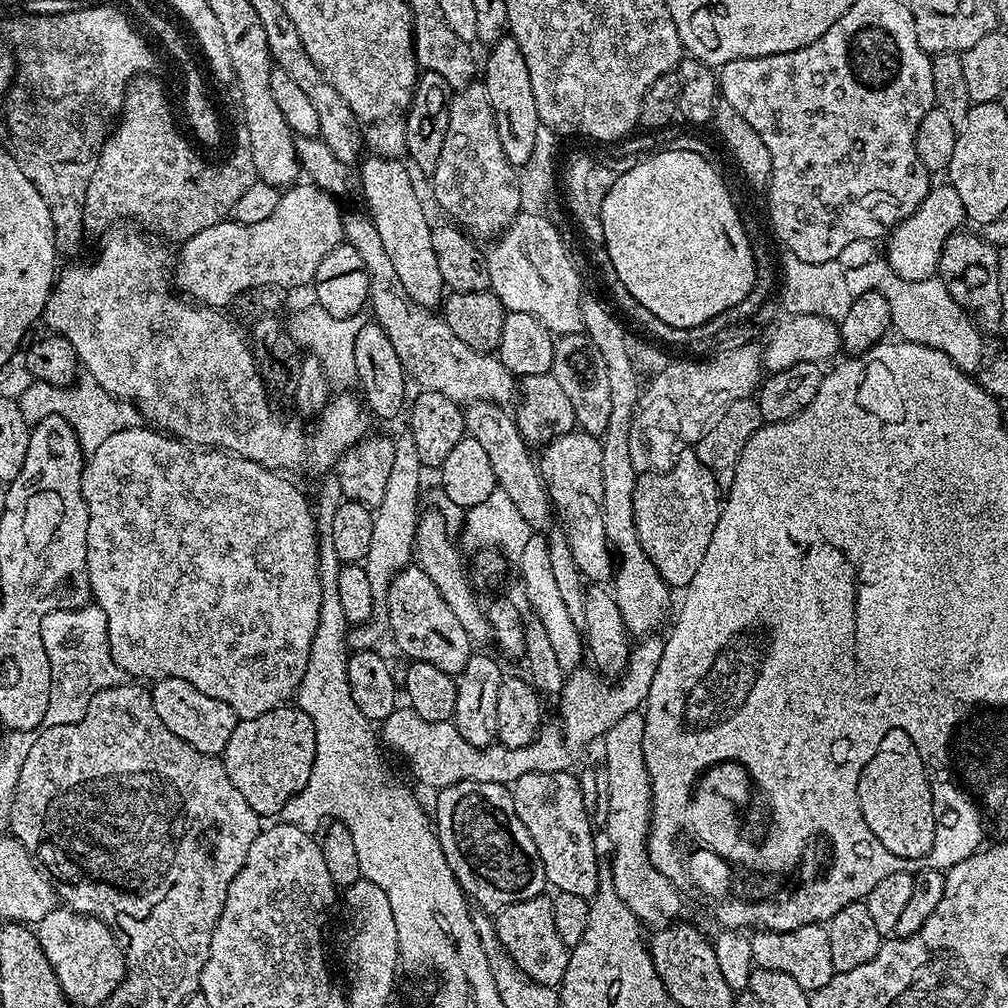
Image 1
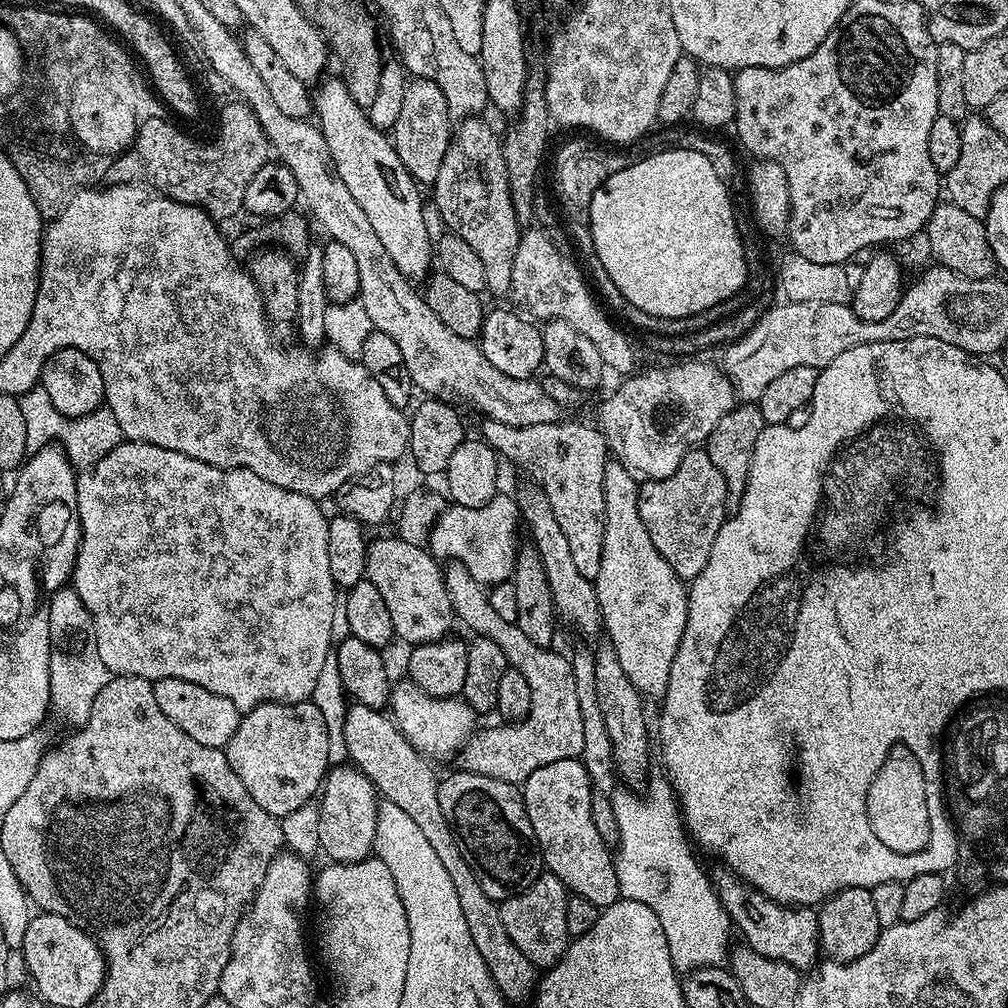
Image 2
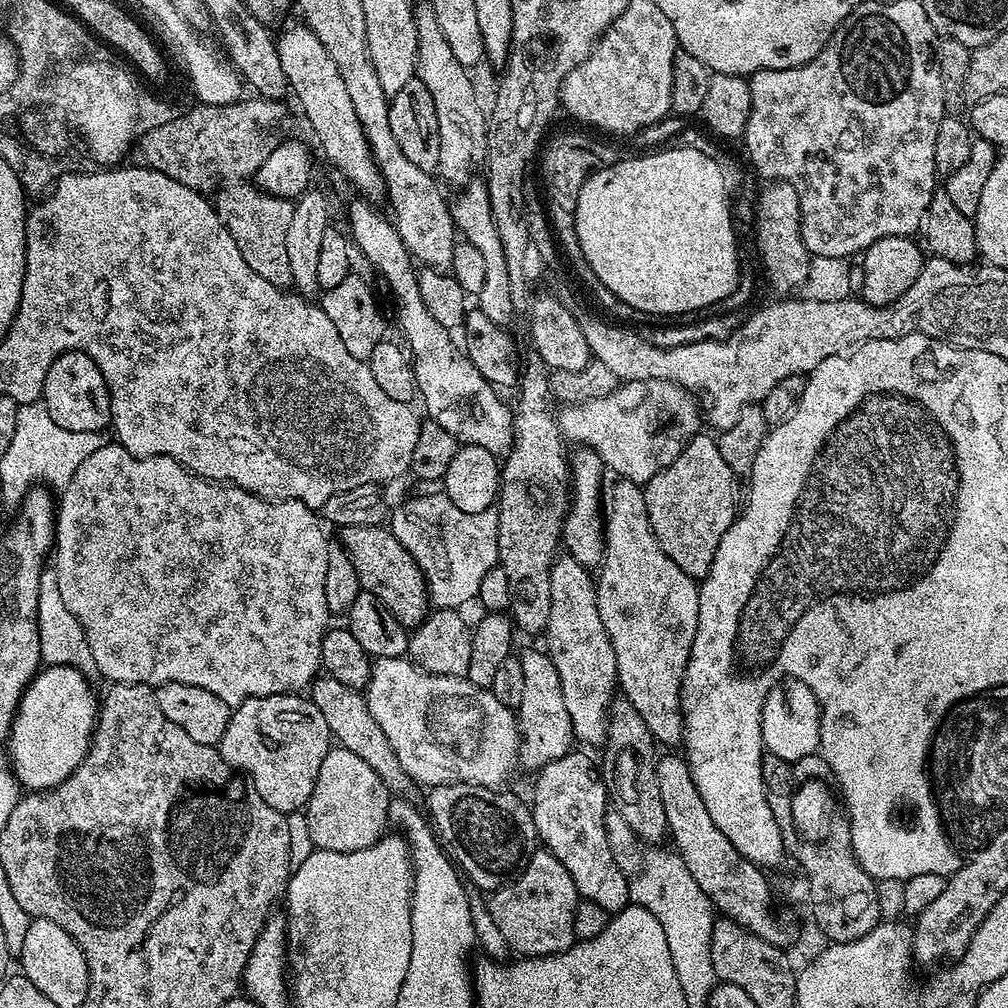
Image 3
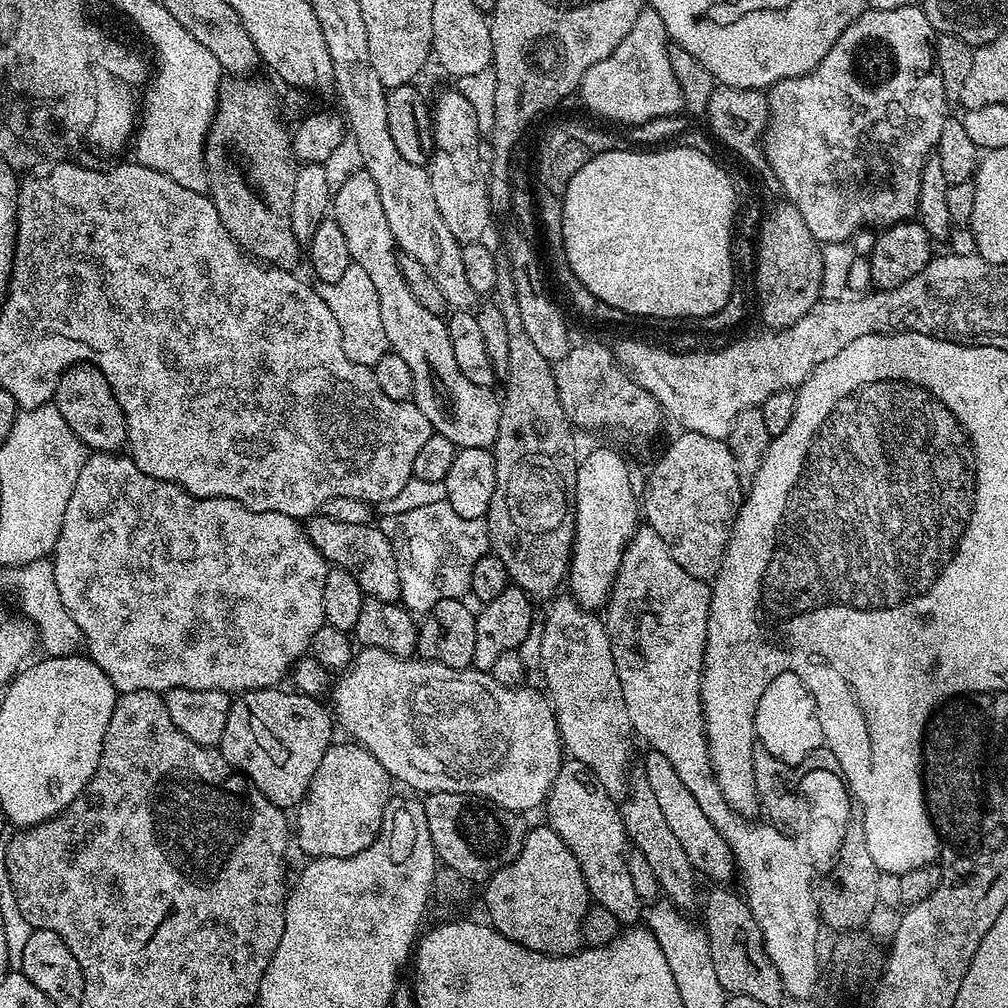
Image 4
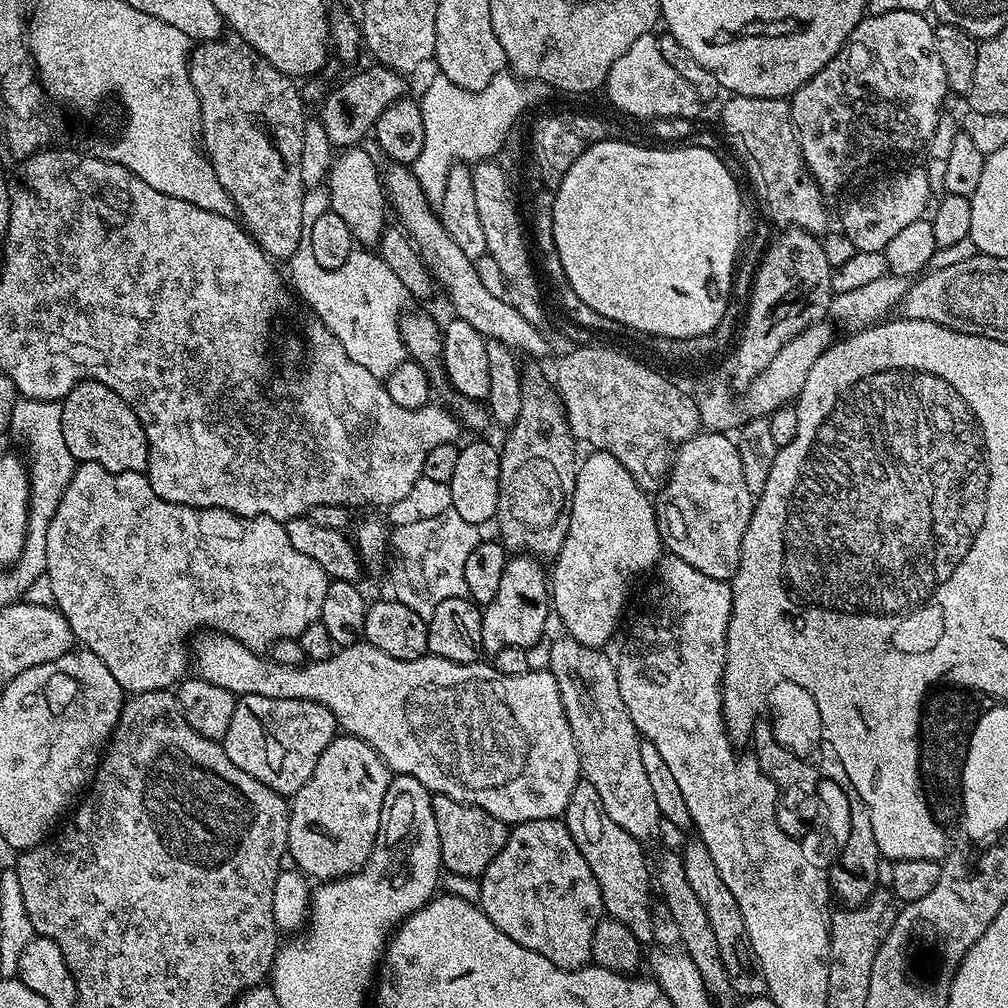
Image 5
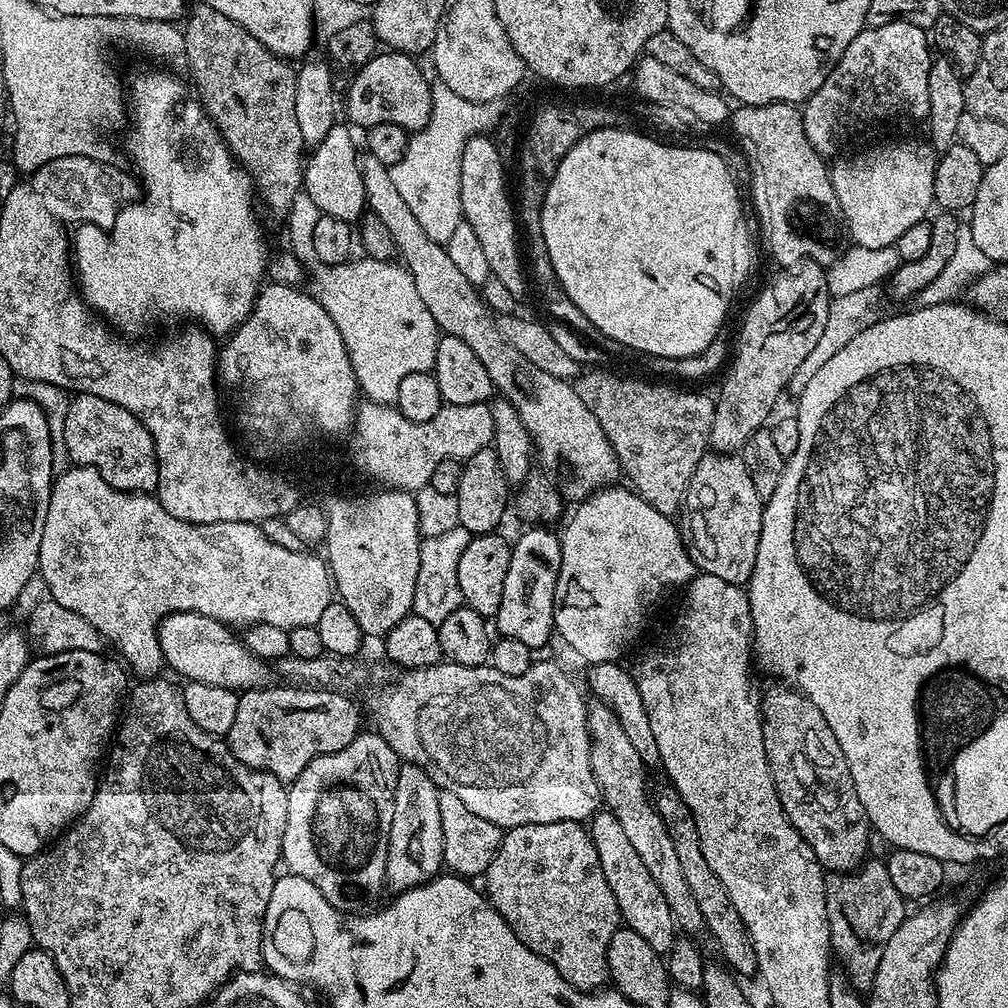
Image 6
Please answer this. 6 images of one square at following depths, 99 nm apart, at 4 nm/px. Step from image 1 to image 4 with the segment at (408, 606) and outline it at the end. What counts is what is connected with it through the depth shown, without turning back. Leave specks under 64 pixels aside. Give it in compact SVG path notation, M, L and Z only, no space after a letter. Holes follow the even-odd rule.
M317 514L307 517L304 533L308 535L313 546L323 554L329 565L354 574L365 597L372 597L386 603L401 599L394 551L379 526L373 526L371 523L354 526L351 522L334 522Z

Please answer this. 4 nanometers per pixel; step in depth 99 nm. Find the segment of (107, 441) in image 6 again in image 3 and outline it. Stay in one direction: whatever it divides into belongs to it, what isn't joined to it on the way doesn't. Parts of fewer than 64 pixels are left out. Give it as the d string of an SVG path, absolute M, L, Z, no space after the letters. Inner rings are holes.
M63 352L46 370L42 397L46 410L68 432L104 432L112 422L112 403L102 370L85 352Z

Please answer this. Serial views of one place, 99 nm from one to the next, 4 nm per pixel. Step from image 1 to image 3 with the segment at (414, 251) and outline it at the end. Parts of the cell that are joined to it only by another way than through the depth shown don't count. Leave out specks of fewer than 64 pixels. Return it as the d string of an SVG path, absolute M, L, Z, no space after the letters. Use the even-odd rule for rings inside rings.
M295 22L284 33L279 33L276 49L278 59L282 61L282 70L286 70L286 78L291 95L296 95L324 156L340 168L340 172L357 188L359 195L365 200L380 202L385 199L384 179L372 157L370 146L366 142L366 134L362 130L362 122L358 122L358 113L354 110L354 102L350 102L350 94L342 83L342 74L338 74L338 66L334 66L334 58L326 54L326 46L318 42L316 35L309 30L307 24Z

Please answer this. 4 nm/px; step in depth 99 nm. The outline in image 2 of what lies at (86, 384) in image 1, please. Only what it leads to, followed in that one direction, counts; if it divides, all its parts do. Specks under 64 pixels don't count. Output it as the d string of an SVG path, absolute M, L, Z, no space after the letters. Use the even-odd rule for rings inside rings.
M40 385L35 386L26 394L20 396L19 406L26 425L26 450L33 452L48 443L58 443L67 458L76 469L89 468L104 458L114 446L122 442L120 424L111 410L106 406L96 408L85 416L66 416L54 409L49 395Z

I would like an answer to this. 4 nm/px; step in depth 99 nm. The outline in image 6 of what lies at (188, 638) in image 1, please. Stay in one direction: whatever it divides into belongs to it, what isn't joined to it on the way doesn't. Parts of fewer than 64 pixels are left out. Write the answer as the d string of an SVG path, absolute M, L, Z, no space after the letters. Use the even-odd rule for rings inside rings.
M68 466L59 473L52 481L52 493L50 494L50 506L46 510L46 526L42 530L42 546L40 547L40 566L38 569L39 579L44 579L48 587L47 595L57 600L66 610L74 610L74 614L82 614L98 634L104 636L109 645L112 644L120 651L119 659L129 669L137 672L137 677L152 678L157 675L159 668L165 667L164 655L160 649L160 639L157 630L160 629L160 621L166 619L175 612L197 612L206 614L218 622L229 626L251 626L253 624L269 624L279 628L297 628L298 626L310 626L322 618L322 610L326 610L328 604L334 600L334 585L328 571L327 563L316 556L311 556L311 551L286 550L278 546L278 542L270 542L266 538L263 527L260 524L247 524L246 522L214 522L213 524L191 524L174 518L174 514L166 514L164 507L155 495L142 492L123 492L106 482L102 474L98 474L96 468L83 466Z

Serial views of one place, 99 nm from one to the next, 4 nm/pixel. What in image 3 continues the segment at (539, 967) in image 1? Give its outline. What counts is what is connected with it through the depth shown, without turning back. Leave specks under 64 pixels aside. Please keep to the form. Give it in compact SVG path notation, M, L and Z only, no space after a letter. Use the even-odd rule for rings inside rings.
M538 850L530 858L527 866L520 871L520 875L508 884L503 884L497 892L487 897L486 903L490 910L490 918L498 922L498 930L502 930L502 938L506 938L509 949L521 957L530 956L555 956L577 943L574 934L574 910L577 902L574 878L570 878L570 870L554 858L554 854L547 850Z

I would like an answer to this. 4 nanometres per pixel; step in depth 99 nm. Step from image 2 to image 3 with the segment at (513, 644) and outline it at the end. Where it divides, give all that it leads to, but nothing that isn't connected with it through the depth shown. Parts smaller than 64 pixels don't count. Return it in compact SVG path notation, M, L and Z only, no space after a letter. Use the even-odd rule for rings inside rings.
M547 651L519 653L518 659L522 662L523 675L522 702L518 709L519 767L539 770L573 751L572 723L566 702L562 702L562 682L558 678L558 670L554 670L554 662Z

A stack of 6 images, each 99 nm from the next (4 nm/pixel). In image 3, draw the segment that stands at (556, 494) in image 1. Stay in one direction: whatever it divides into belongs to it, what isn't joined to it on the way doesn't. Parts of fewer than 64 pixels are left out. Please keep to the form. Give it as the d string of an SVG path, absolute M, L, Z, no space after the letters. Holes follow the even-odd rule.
M356 198L348 208L347 231L355 251L359 255L361 252L372 263L373 270L392 291L392 300L396 303L396 324L412 357L416 391L419 399L424 399L427 419L454 434L457 445L482 446L482 450L490 450L490 454L498 458L507 456L512 446L513 409L509 405L507 408L496 397L497 389L483 380L478 370L474 370L457 341L456 344L452 341L453 333L434 322L418 291L418 268L414 258L402 242L395 223L376 208L379 207L373 201ZM580 446L571 453L570 456L570 503L568 513L564 515L564 525L560 535L563 547L567 555L574 558L582 567L589 570L599 569L600 563L604 561L604 522L605 513L602 511L602 492L600 496L600 487L604 484L606 469L603 462L598 458L598 454L592 448Z

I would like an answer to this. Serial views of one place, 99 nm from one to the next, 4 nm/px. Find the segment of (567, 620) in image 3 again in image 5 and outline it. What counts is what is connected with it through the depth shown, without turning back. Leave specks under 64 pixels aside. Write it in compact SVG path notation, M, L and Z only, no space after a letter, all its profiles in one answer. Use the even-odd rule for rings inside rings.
M563 639L556 640L549 646L546 668L558 682L558 694L562 694L566 722L570 722L570 734L574 734L574 742L578 746L583 779L590 786L594 786L594 790L598 790L598 798L602 798L602 806L606 806L606 814L612 821L618 822L618 826L622 826L622 830L626 830L626 834L630 834L634 839L649 842L648 840L659 834L662 817L648 775L642 767L640 731L634 726L630 714L626 714L626 702L622 702L622 694L618 690L613 657L608 657L607 651L582 646L577 640Z

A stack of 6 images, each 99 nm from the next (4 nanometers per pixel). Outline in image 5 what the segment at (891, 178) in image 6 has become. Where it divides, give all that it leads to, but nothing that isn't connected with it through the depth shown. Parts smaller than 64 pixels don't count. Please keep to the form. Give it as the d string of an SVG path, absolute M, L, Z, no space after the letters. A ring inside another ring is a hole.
M916 166L909 172L894 177L885 188L876 188L873 192L850 201L844 208L844 217L841 218L839 227L846 238L850 238L857 252L883 252L886 242L890 242L894 234L925 215L924 207L928 204L928 195L928 176L923 167Z

